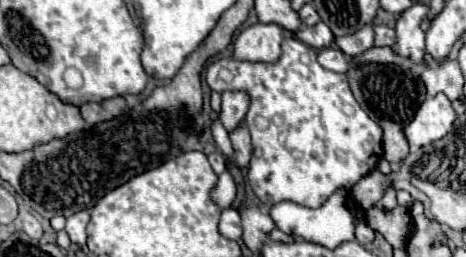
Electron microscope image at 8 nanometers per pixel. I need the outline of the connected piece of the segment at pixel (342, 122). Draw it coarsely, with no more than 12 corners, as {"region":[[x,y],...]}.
{"region":[[286,38],[274,64],[220,58],[250,96],[250,182],[322,206],[382,158],[344,74]]}

